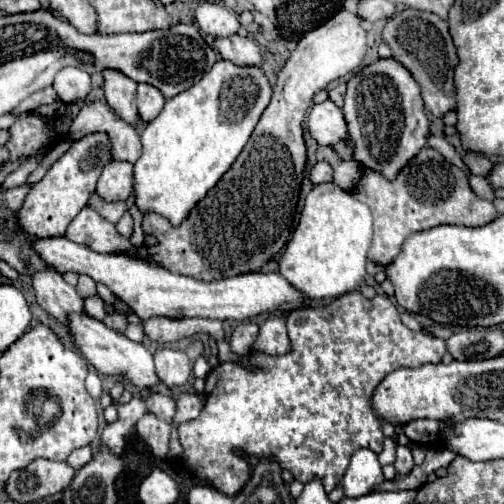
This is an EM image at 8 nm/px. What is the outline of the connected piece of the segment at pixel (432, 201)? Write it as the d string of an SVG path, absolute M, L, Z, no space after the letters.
M431 146L423 148L393 182L385 180L373 170L365 170L361 182L353 188L353 196L365 202L373 214L375 238L369 248L369 260L383 266L395 260L403 240L413 232L421 232L439 224L475 228L497 218L495 206L489 200L481 200L471 190L465 172L447 162Z

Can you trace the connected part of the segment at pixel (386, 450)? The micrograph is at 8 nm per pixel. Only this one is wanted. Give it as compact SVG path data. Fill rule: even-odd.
M391 438L385 440L385 444L383 444L383 452L379 454L379 462L381 462L383 466L395 462L395 446L397 446L397 444L395 444Z

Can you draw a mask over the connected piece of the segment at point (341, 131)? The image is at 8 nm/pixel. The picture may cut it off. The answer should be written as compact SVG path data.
M331 100L315 104L311 108L307 126L311 136L319 142L319 146L335 146L337 142L347 138L347 122L343 110Z

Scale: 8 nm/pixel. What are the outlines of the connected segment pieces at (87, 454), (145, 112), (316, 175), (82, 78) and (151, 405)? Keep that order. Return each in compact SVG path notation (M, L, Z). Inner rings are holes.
M83 446L83 448L77 448L77 450L73 450L73 452L69 454L67 464L73 466L75 470L79 470L79 468L85 466L87 462L91 462L91 458L93 458L93 448L91 448L91 446Z
M137 84L137 110L145 122L151 122L153 118L157 118L163 106L165 106L165 98L155 86Z
M317 162L310 173L314 185L333 182L333 168L327 162Z
M67 66L57 72L53 88L65 104L83 102L91 92L91 76L79 68Z
M151 392L147 396L147 412L159 416L161 420L167 420L169 424L173 424L173 416L175 416L175 400L157 392Z

